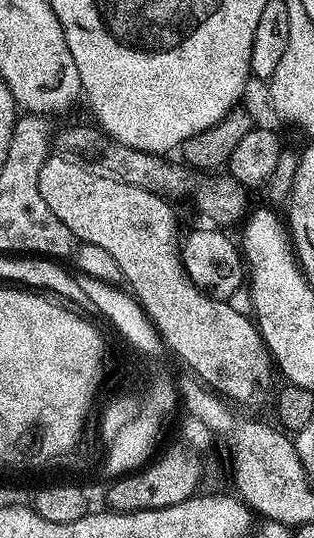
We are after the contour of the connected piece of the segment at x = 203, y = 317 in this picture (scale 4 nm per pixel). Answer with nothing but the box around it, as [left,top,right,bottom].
[40,155,272,405]

